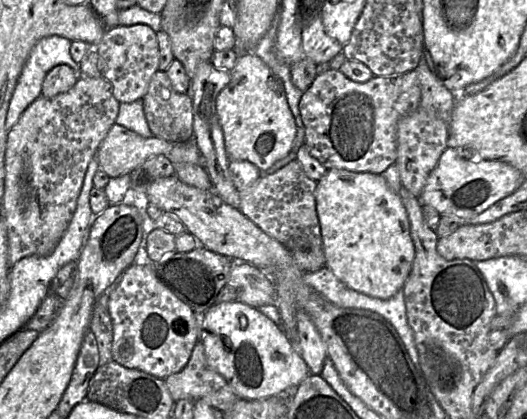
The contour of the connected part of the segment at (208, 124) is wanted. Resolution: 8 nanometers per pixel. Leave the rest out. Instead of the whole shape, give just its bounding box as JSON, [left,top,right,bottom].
[189,61,240,208]

